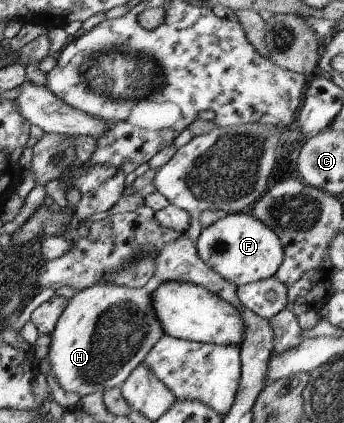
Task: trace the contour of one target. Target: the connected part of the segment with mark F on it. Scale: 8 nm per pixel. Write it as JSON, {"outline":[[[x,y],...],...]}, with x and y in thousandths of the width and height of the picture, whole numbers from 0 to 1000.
{"outline":[[[721,501],[660,506],[590,541],[567,570],[567,591],[593,626],[683,678],[797,652],[823,619],[814,567],[788,541]]]}

